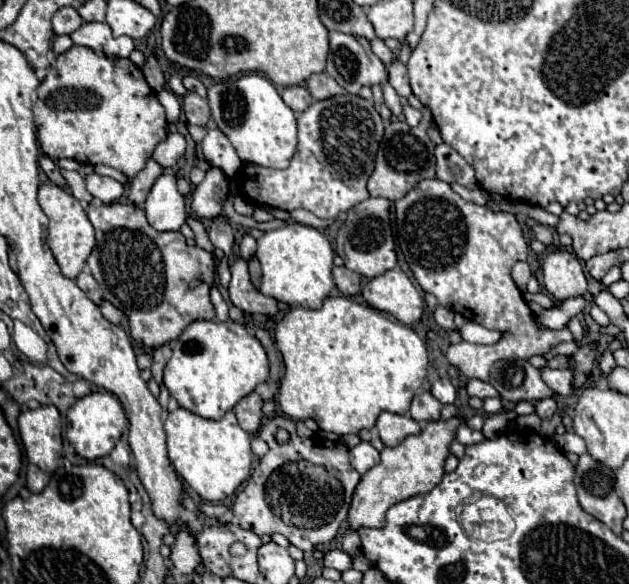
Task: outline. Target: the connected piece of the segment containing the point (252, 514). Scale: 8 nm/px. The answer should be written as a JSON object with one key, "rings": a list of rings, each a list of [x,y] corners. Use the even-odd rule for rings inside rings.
{"rings":[[[289,417],[269,419],[257,435],[269,445],[269,453],[235,497],[233,513],[239,519],[239,527],[257,535],[281,533],[301,551],[311,551],[315,545],[329,543],[347,519],[353,491],[361,479],[349,463],[347,445],[321,437],[301,439],[295,433],[295,421]],[[279,427],[291,433],[287,445],[275,443],[275,431]]]}

